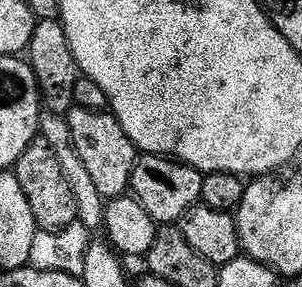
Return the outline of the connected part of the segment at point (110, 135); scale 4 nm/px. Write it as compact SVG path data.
M77 106L69 109L68 121L73 132L73 151L78 151L77 159L87 168L99 194L103 198L127 195L134 167L140 159L140 148L128 138L121 122L109 111L91 112Z

